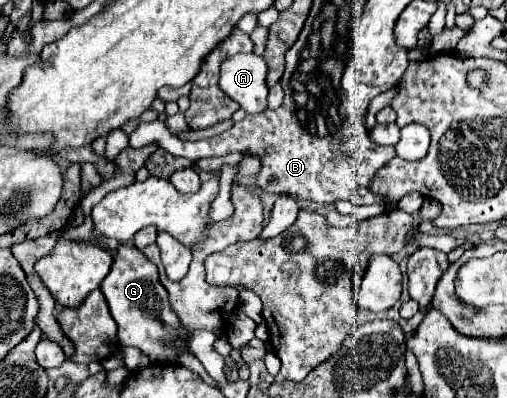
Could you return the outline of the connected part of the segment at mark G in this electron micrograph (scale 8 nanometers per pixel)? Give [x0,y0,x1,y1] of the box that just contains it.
[101,244,181,362]

